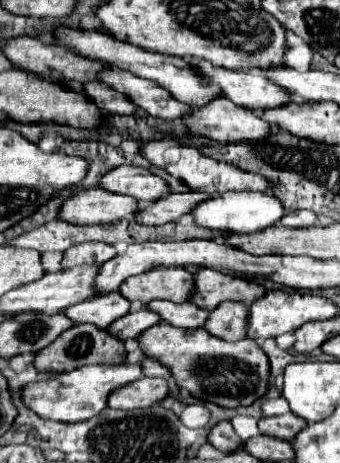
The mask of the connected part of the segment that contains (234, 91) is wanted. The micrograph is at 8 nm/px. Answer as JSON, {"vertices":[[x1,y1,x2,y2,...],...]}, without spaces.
{"vertices":[[191,58,191,66,195,66,199,74,207,74,211,82,219,82,219,88,223,90,225,98,231,98,231,102,249,110,261,112,293,100,293,96,287,90,271,84,259,70,219,70,209,62,195,62,195,58]]}

